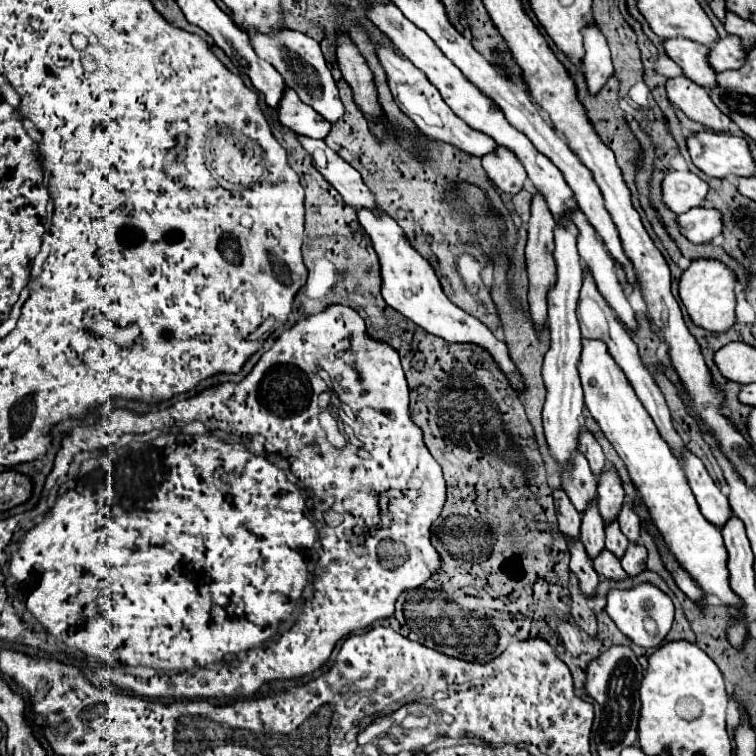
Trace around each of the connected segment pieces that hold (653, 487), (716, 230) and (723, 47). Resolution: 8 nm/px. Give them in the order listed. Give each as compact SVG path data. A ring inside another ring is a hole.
M581 340L579 376L585 392L587 410L597 420L607 440L613 444L613 448L625 462L633 484L637 486L643 502L647 504L653 516L657 530L673 550L675 558L681 560L681 566L685 566L685 570L707 594L717 596L729 606L739 606L737 596L729 590L727 582L727 554L723 550L725 546L721 542L721 532L715 526L709 526L709 522L705 522L705 518L701 516L681 464L673 458L673 454L669 454L669 446L661 442L661 436L653 426L653 418L649 418L649 412L635 396L633 386L609 354L607 344L603 340Z
M699 206L677 216L677 226L691 244L705 244L721 234L721 212Z
M725 36L709 48L707 60L715 72L725 72L725 70L741 68L745 62L745 56L747 56L747 50L743 50L739 46L739 38L737 36Z

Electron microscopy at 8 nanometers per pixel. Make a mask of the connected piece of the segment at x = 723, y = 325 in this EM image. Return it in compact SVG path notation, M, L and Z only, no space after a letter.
M693 260L679 280L679 298L691 322L709 332L725 332L735 324L735 276L719 260Z

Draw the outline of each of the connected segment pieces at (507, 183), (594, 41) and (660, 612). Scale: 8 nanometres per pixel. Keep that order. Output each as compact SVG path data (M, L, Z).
M497 146L493 154L487 154L483 158L483 168L501 192L517 194L523 190L527 174L525 170L521 170L521 162L517 162L517 158L513 158L513 154L509 154L509 150L505 150L503 146Z
M591 24L583 30L585 36L585 60L583 60L583 74L587 80L587 90L591 96L603 90L609 76L613 74L613 64L609 56L609 48L597 24Z
M639 584L631 590L611 590L607 596L607 614L617 628L641 648L659 648L673 622L673 602L653 584Z

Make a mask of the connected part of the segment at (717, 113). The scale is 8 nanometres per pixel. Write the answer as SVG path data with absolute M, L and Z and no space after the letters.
M685 76L669 78L667 80L667 98L671 100L673 106L681 108L685 112L685 116L707 126L709 130L715 130L715 132L729 130L731 118L721 114L721 110L717 110L717 106L711 102L709 92L705 88L697 86L695 82L691 82L689 78L685 78Z

